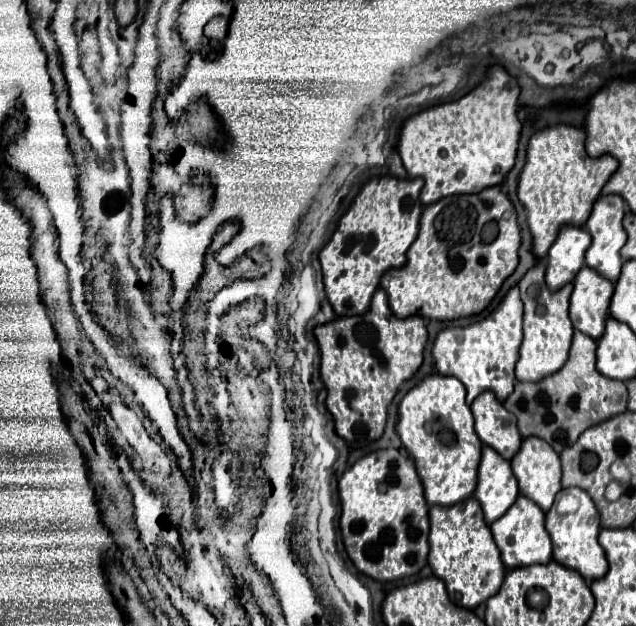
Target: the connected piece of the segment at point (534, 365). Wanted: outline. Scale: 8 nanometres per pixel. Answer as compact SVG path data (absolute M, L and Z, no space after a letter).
M541 259L533 269L529 269L517 283L521 291L521 301L525 305L523 315L523 343L519 349L519 361L515 367L519 381L539 381L563 367L569 355L569 345L573 337L573 325L569 319L569 297L573 285L565 285L557 291L549 291L545 285L545 259Z

